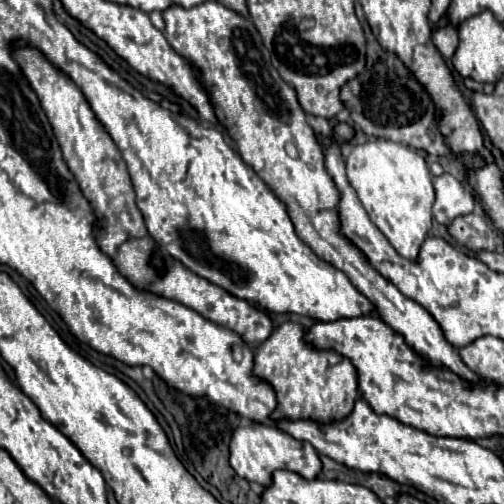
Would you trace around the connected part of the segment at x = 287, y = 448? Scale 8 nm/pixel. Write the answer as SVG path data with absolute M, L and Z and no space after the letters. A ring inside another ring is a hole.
M238 426L230 440L230 466L240 478L246 478L248 482L258 482L262 486L270 484L270 476L274 470L290 470L300 474L302 478L314 480L320 474L320 458L318 452L308 442L300 442L292 438L290 434L274 428L274 426Z

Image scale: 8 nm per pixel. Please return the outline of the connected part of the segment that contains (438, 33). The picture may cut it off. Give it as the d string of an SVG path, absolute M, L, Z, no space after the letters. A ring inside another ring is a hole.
M450 24L442 26L442 28L436 28L434 34L432 34L432 42L444 58L452 58L456 48L458 48L458 32Z

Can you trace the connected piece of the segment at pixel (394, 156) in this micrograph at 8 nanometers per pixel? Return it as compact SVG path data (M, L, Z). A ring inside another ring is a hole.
M378 138L354 146L346 158L346 174L378 230L390 240L400 256L416 260L432 224L434 188L426 160L406 144Z

